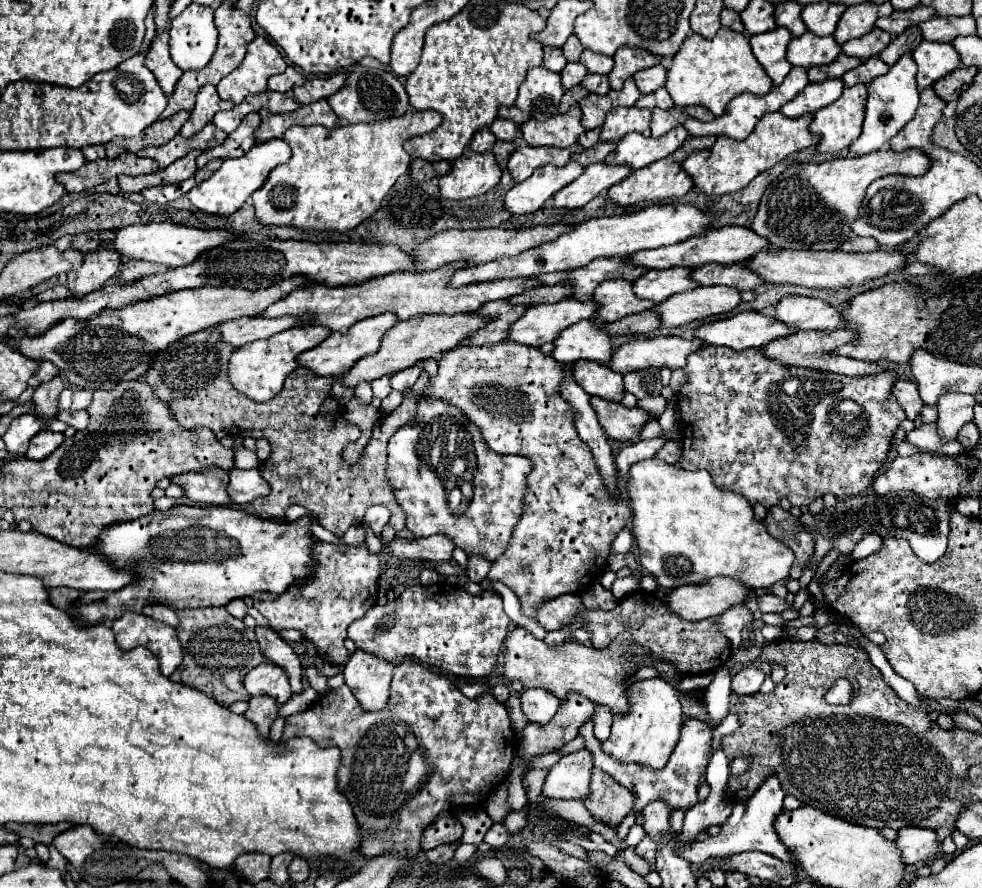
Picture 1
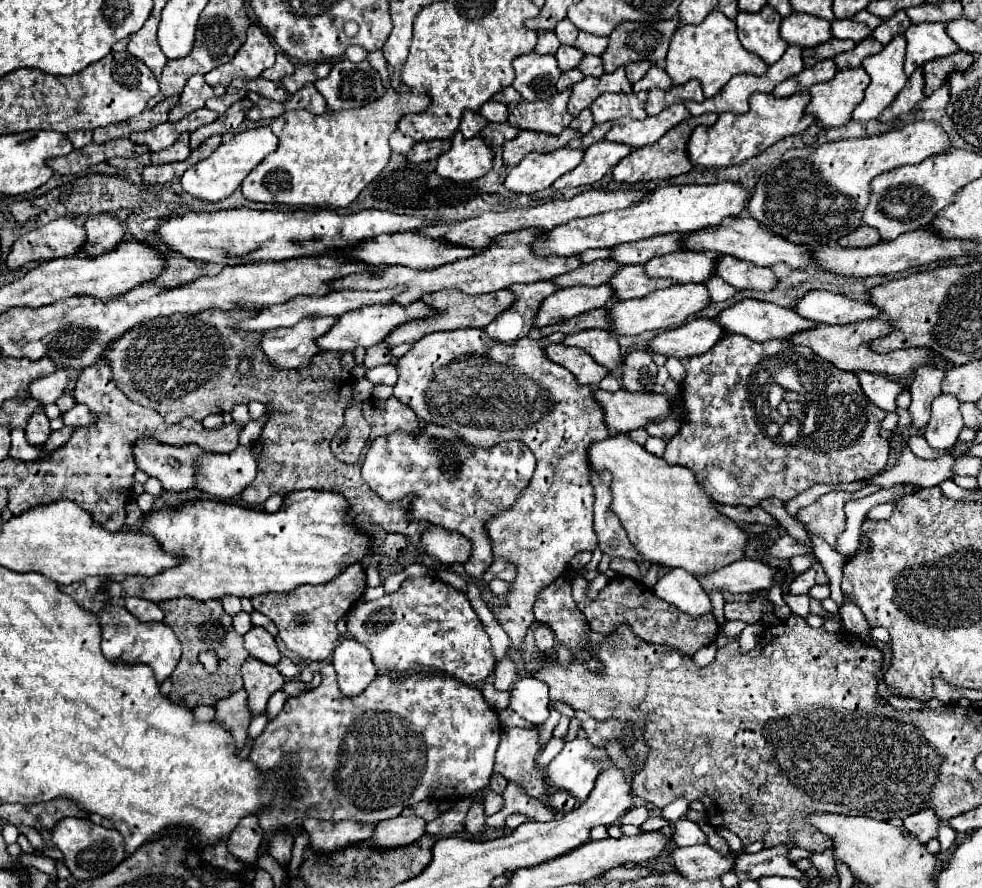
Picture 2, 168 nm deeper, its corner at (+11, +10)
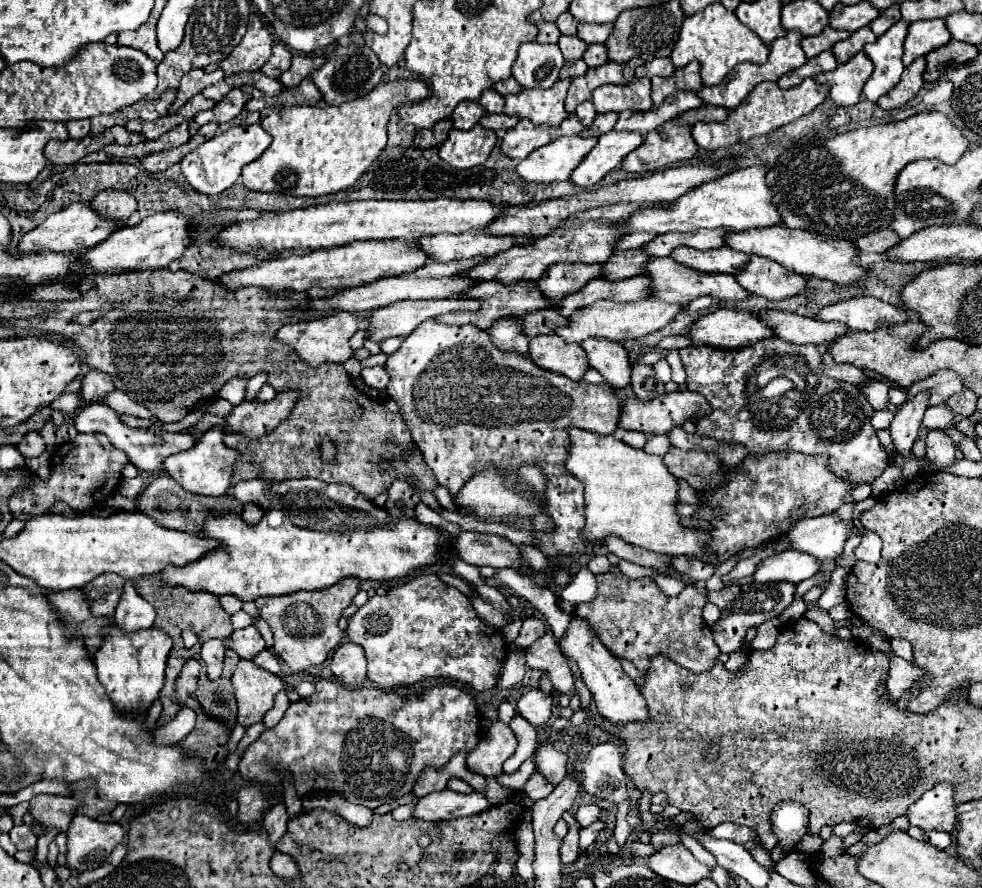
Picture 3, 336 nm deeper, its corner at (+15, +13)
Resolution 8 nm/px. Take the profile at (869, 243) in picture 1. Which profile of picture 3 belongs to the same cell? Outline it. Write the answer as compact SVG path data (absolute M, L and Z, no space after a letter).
M881 229L877 233L869 233L865 237L857 239L857 247L861 251L871 251L871 253L885 253L891 247L895 247L901 241L901 237L893 229Z

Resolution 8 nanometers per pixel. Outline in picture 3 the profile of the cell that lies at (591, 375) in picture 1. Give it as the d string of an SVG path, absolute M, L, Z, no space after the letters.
M539 335L529 339L529 357L541 369L565 375L573 381L583 379L589 363L579 343L567 343L559 335Z

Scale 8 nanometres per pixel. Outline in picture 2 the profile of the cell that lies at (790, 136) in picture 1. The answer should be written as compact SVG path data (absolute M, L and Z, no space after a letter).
M797 92L789 98L751 96L749 112L745 116L733 116L729 112L721 114L713 126L697 126L687 142L687 156L693 166L699 168L729 168L737 166L753 156L759 156L775 142L785 136L799 134L799 124L805 118L805 106L809 104L807 92Z

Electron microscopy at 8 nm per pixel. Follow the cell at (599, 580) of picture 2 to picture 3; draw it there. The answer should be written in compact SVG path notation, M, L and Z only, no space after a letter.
M581 569L573 577L573 581L561 591L561 595L559 595L561 609L571 615L579 603L591 601L595 597L595 585L597 585L595 575L589 569Z

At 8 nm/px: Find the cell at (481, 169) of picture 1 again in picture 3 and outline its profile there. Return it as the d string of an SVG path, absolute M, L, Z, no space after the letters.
M475 125L469 131L451 129L447 141L439 147L439 157L455 169L469 169L487 161L497 135L491 129Z

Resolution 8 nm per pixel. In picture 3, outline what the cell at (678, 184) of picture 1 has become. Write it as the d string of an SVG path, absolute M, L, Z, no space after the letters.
M701 105L697 109L685 111L679 117L667 121L661 125L661 129L653 129L645 135L645 141L641 147L637 147L633 153L629 153L623 161L623 169L629 173L653 173L653 171L661 171L673 163L679 161L687 161L697 153L697 143L691 137L691 129L697 121L721 121L727 119L729 109L723 107L715 107L715 105Z

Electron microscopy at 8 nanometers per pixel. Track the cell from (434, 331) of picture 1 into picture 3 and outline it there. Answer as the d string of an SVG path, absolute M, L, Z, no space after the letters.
M479 281L475 283L463 297L473 297L479 299L483 305L477 313L469 313L469 311L459 311L459 313L449 313L449 315L441 315L437 321L439 323L451 323L451 325L475 325L479 329L489 329L495 321L499 321L501 317L519 317L521 313L527 311L537 311L537 309L549 309L555 307L549 299L543 297L543 293L537 289L535 281L517 281L511 285L503 285L499 281Z

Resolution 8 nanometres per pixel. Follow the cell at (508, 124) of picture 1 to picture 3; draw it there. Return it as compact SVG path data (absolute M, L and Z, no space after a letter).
M487 89L483 95L481 95L481 99L479 99L479 103L487 109L487 113L503 113L503 97L495 91L495 89Z

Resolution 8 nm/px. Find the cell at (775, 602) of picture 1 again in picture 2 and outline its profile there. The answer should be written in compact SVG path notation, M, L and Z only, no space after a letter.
M787 594L783 596L785 604L799 616L807 616L809 614L809 594L801 594L801 596L793 596L793 594Z

